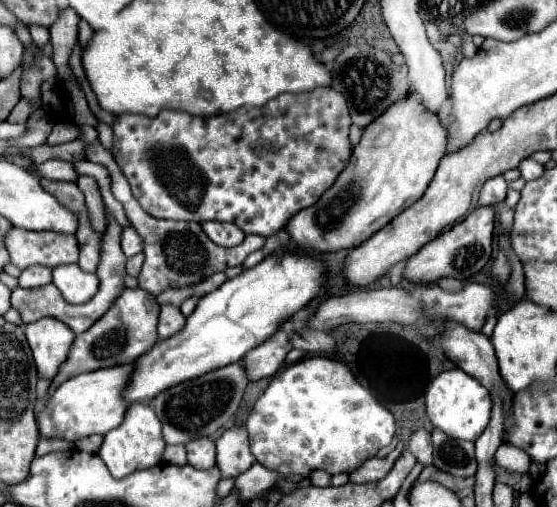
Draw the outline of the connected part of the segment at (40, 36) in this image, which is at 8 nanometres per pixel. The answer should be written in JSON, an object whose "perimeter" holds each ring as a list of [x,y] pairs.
{"perimeter":[[[30,27],[30,35],[32,35],[32,41],[36,45],[34,57],[40,57],[42,55],[42,45],[46,45],[50,41],[48,29],[44,29],[44,27]]]}

